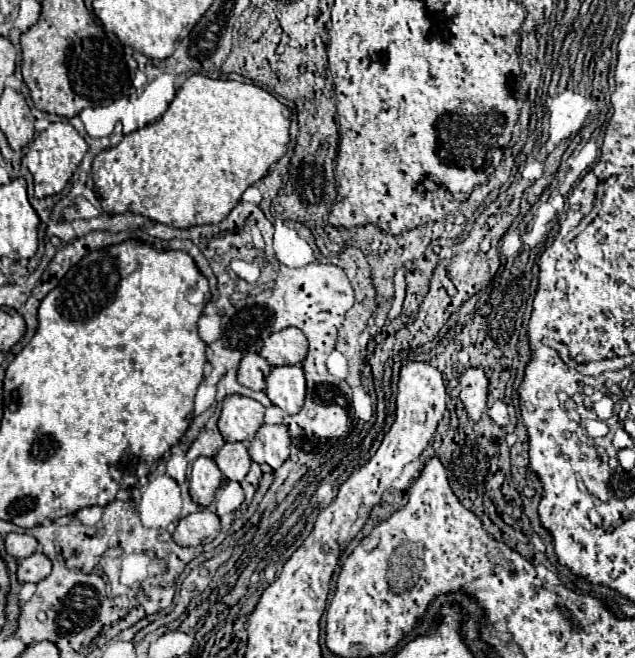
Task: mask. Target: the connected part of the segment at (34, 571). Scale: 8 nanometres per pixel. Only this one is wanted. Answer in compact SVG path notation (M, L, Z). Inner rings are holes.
M36 551L34 555L30 555L30 557L20 561L20 565L18 565L18 579L22 583L30 583L30 581L38 583L44 577L48 577L50 571L52 571L52 561L44 553Z

